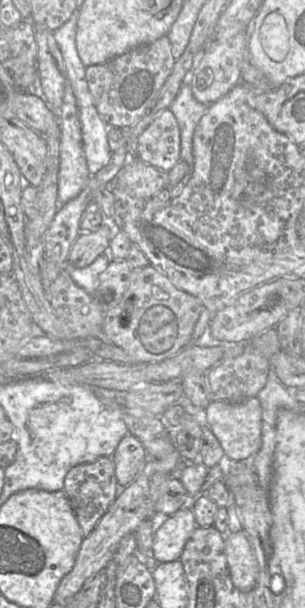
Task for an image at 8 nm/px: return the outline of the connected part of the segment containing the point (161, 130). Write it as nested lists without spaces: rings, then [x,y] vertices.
[[[166,108],[141,133],[137,158],[168,172],[181,159],[180,128],[173,112]]]

